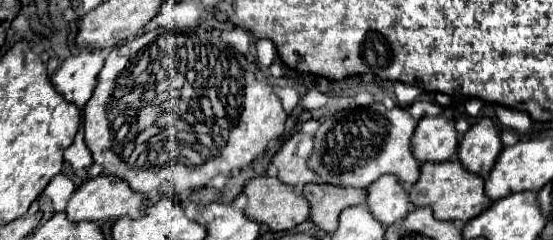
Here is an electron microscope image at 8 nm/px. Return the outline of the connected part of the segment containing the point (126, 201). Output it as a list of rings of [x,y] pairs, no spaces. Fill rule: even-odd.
[[[101,174],[97,178],[91,178],[87,182],[83,182],[73,198],[67,204],[67,216],[73,222],[81,222],[81,220],[93,220],[93,222],[107,222],[107,220],[117,220],[123,216],[129,218],[137,218],[145,212],[145,196],[141,192],[135,192],[123,178],[111,176],[111,174]]]

